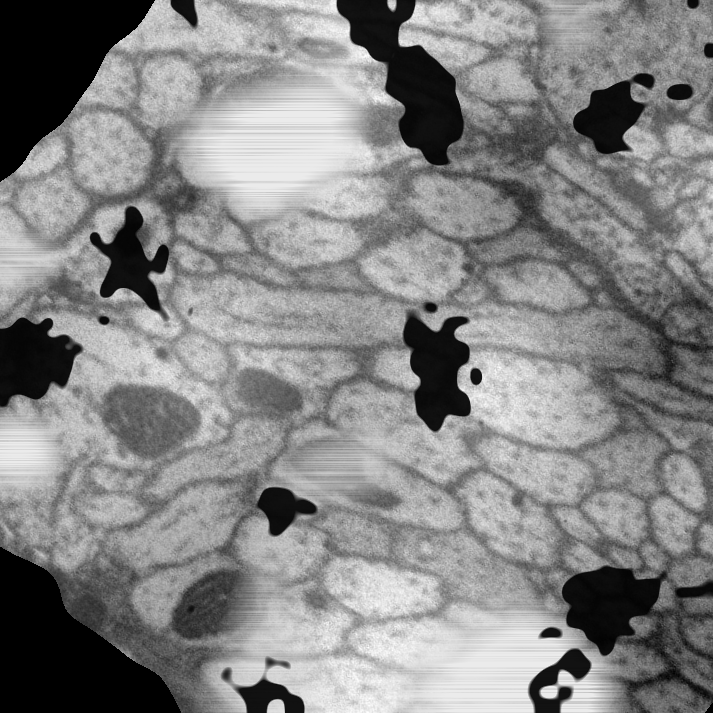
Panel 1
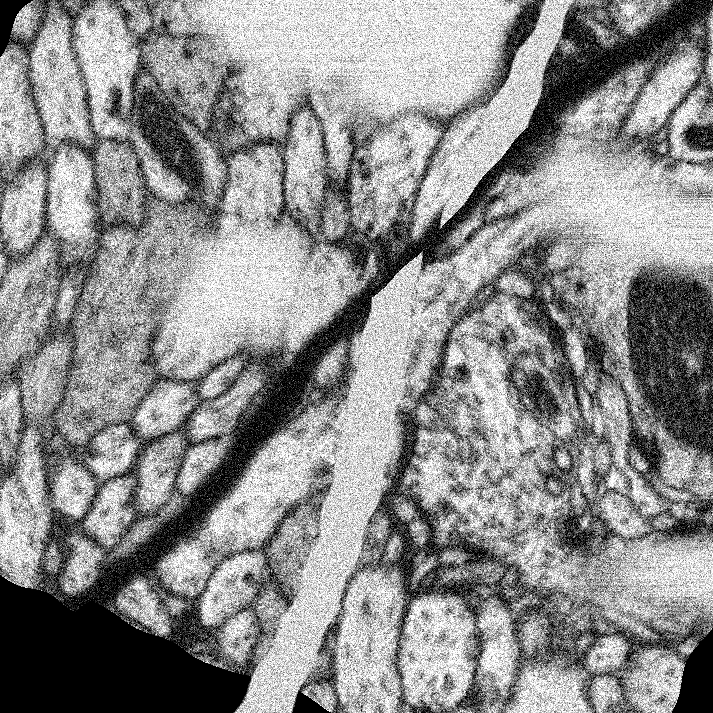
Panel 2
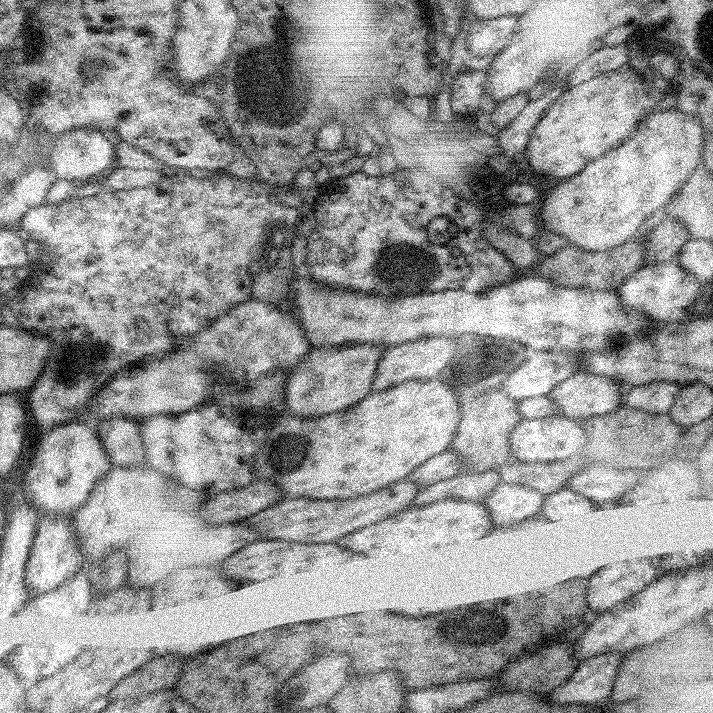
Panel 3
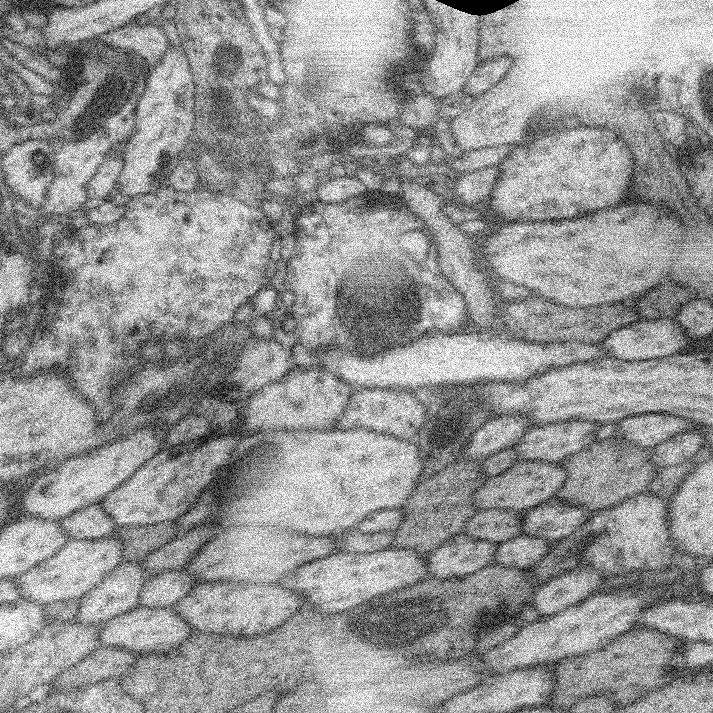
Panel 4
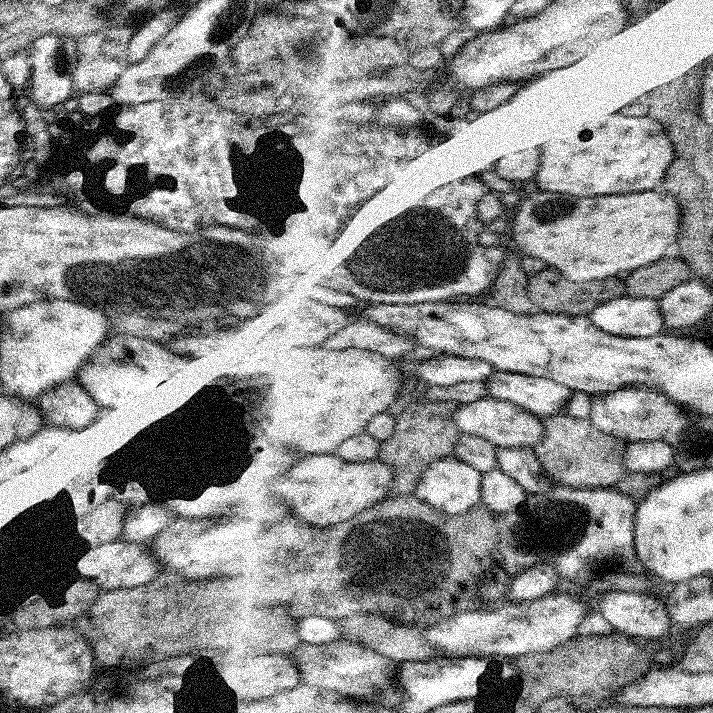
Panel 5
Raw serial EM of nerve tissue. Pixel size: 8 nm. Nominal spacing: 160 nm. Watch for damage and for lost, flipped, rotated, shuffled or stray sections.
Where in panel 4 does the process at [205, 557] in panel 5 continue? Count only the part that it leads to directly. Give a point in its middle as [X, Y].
[247, 610]

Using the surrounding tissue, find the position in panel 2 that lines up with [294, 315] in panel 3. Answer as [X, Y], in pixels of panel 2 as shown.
[439, 261]

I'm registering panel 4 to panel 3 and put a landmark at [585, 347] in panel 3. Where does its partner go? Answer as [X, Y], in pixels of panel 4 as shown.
[584, 381]

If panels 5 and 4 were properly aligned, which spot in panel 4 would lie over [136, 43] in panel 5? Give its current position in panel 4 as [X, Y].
[106, 154]

